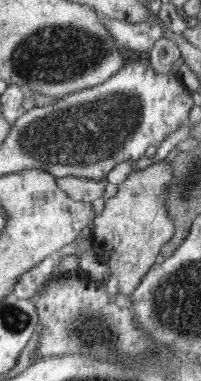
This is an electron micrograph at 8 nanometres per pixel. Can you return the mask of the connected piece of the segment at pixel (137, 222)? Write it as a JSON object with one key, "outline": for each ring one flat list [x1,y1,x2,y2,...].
{"outline":[[161,160,134,171,124,184,118,185,115,196,100,204,101,214,93,220,91,235,94,250,111,268,107,283,109,293,132,294,156,265,161,249,172,241,175,218,167,210,167,199,174,180,174,166,170,161]]}

